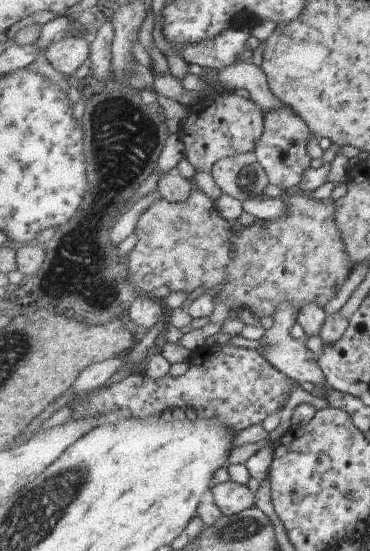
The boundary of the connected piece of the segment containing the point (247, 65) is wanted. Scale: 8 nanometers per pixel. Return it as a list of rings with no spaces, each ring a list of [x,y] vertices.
[[[254,58],[228,66],[221,71],[219,77],[220,82],[232,92],[244,88],[249,90],[264,111],[286,106],[271,88],[266,70]]]

